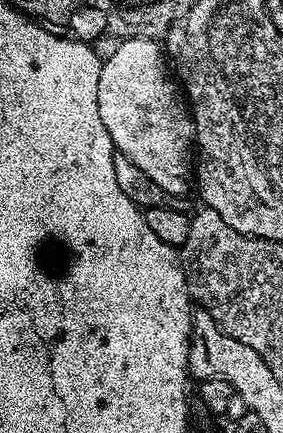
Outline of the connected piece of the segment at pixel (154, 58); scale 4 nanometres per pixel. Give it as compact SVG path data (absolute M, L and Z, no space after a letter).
M126 39L110 58L103 60L98 77L98 113L106 133L110 133L113 148L125 155L154 185L162 185L164 194L169 197L187 196L190 180L194 175L194 124L190 108L170 70L166 51L154 39Z

